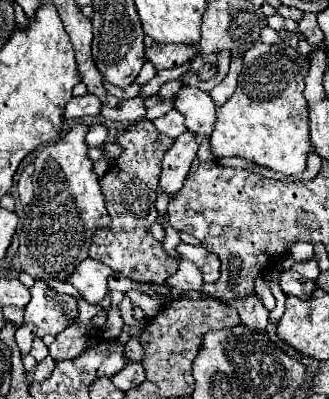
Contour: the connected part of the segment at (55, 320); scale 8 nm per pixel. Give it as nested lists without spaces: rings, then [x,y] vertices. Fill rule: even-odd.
[[[35,280],[31,288],[31,302],[25,306],[25,324],[35,324],[37,336],[59,334],[71,318],[77,316],[77,304],[67,294],[57,294],[55,300],[45,296],[47,284]]]

